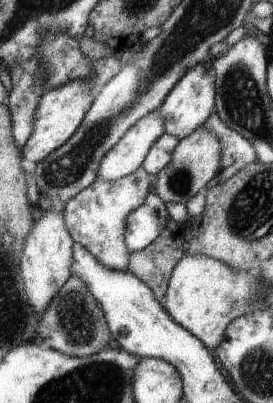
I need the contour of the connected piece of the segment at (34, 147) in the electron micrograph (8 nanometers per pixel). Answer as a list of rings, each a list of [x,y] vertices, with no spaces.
[[[113,56],[99,59],[93,63],[95,76],[91,80],[79,78],[79,80],[73,80],[73,82],[69,82],[65,86],[57,86],[57,88],[52,88],[45,92],[41,96],[37,108],[35,108],[33,132],[31,132],[29,140],[27,140],[27,144],[23,148],[24,158],[37,165],[41,160],[45,160],[54,151],[64,146],[69,141],[69,138],[72,138],[73,134],[76,134],[76,131],[80,129],[81,122],[84,122],[85,114],[91,108],[96,94],[121,70],[121,66],[122,63],[119,58]]]

